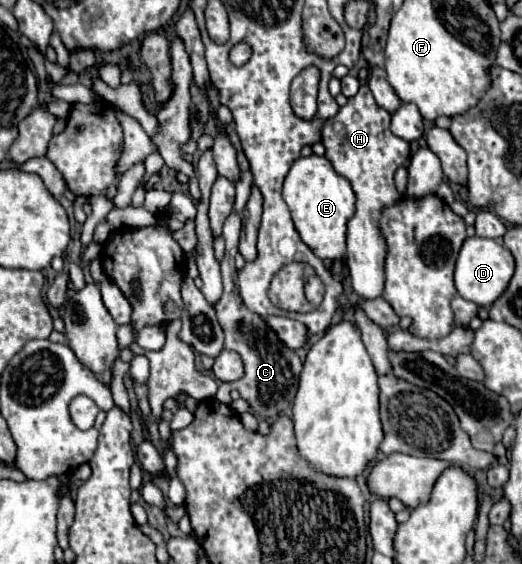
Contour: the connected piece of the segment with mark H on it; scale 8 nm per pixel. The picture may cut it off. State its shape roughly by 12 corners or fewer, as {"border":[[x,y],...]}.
{"border":[[369,86],[321,128],[325,158],[351,182],[347,268],[363,300],[383,294],[379,214],[403,198],[411,154]]}

